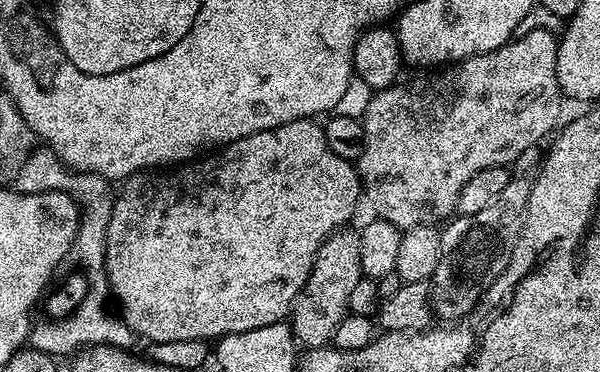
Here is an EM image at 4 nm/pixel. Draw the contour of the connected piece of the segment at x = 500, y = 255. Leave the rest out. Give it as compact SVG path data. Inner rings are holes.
M537 147L529 148L528 150L524 150L524 154L520 154L520 158L516 158L514 160L508 186L504 186L504 190L500 190L500 198L496 198L496 202L494 204L484 206L484 210L480 210L480 214L476 214L475 216L463 216L461 214L455 215L453 219L451 219L449 223L447 223L445 227L441 229L442 241L440 242L440 262L436 266L436 270L434 271L432 277L432 303L434 306L435 317L441 318L441 316L443 316L443 318L446 319L443 321L446 322L461 321L463 318L466 318L466 315L469 317L471 313L473 313L474 305L487 295L485 292L488 291L494 283L497 281L499 282L502 271L504 271L504 269L508 266L508 262L512 258L512 248L514 247L516 241L518 241L519 236L522 234L522 222L526 214L526 203L532 194L532 186L536 182L539 167L544 159L543 153L538 151L539 149Z

